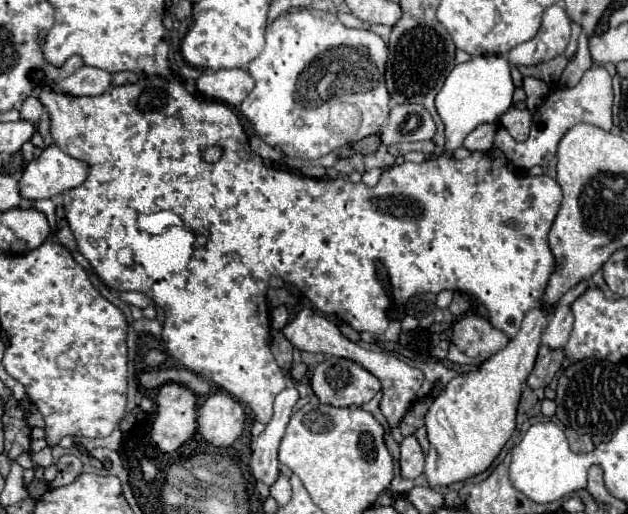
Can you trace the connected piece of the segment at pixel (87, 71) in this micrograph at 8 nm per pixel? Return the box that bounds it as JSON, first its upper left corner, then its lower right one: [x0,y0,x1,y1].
[53,67,111,95]

